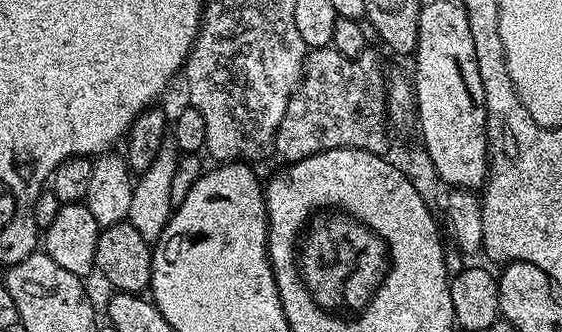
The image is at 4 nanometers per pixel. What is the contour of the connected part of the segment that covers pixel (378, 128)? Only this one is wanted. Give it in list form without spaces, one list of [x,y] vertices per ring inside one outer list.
[[[332,47],[307,52],[302,81],[291,95],[284,119],[280,119],[280,127],[274,136],[273,152],[278,152],[283,162],[303,161],[333,149],[389,154],[391,130],[388,128],[386,109],[388,77],[386,73],[382,74],[382,65],[372,53],[367,51],[359,57],[345,57]]]

